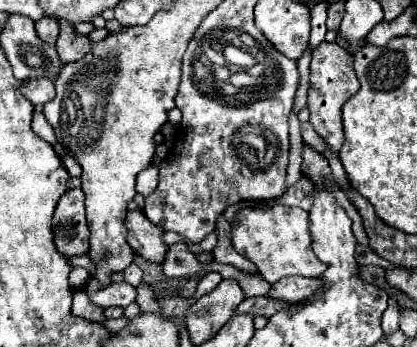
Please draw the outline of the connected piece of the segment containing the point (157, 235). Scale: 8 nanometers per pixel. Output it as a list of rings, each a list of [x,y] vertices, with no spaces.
[[[133,210],[125,218],[125,228],[129,232],[129,246],[149,262],[163,262],[167,244],[163,244],[163,228],[151,224],[141,210]]]

